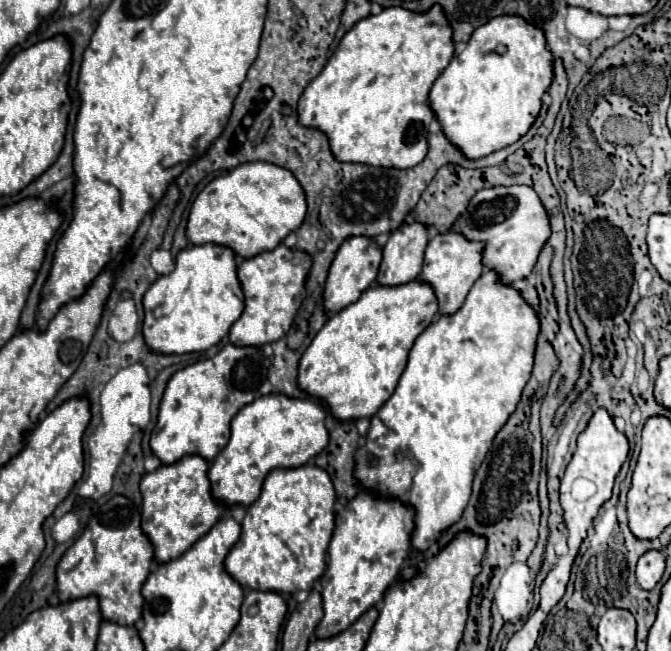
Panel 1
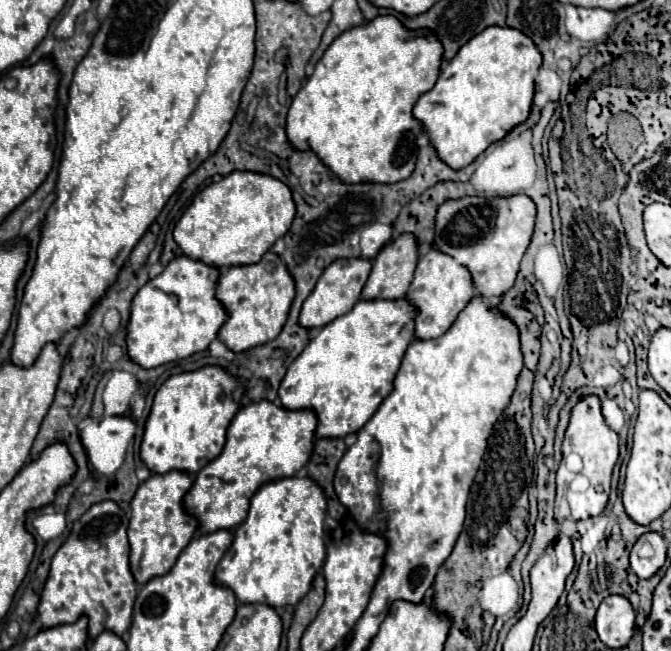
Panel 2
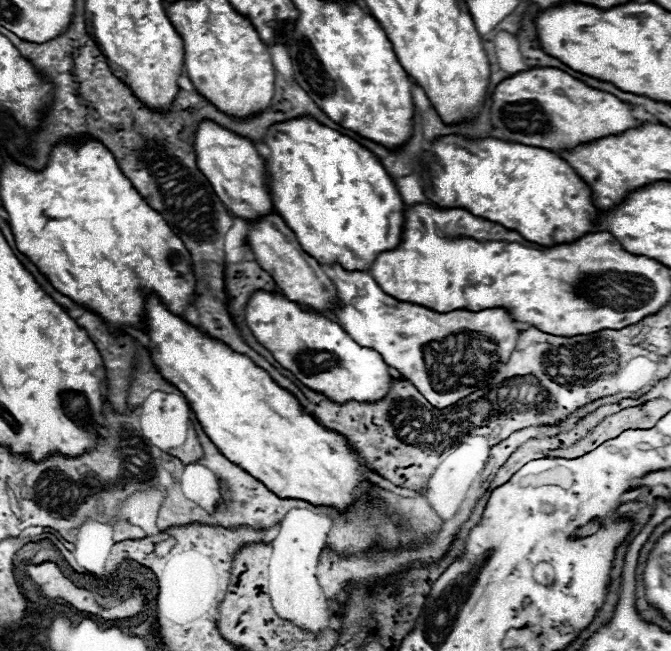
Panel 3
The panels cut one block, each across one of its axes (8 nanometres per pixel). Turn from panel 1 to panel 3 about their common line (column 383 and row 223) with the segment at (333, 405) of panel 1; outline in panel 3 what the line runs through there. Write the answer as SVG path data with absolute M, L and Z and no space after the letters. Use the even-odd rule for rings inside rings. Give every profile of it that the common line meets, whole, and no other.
M296 118L272 126L266 136L266 146L270 148L266 166L274 210L296 234L300 246L320 264L340 264L348 272L368 272L380 252L400 246L404 234L404 202L396 184L370 150L312 118Z

